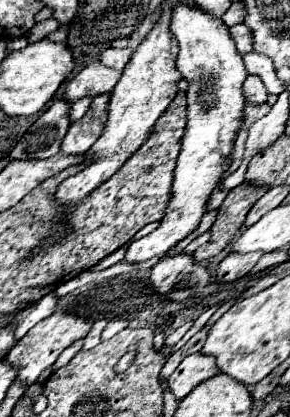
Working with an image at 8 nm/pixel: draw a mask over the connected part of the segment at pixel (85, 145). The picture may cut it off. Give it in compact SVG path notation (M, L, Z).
M99 94L93 98L85 116L69 126L61 142L61 152L85 154L93 146L93 142L99 138L103 130L103 122L107 120L107 102L109 102L109 94Z

